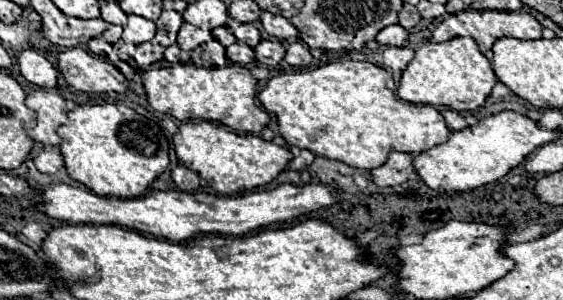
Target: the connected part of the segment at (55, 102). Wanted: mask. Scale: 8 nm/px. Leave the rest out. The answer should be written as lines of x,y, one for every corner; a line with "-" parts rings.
36,89
26,95
26,105
36,111
36,127
28,131
28,135
36,143
44,145
58,145
60,137
56,135
56,129
64,123
68,123
68,107
66,101
52,91

